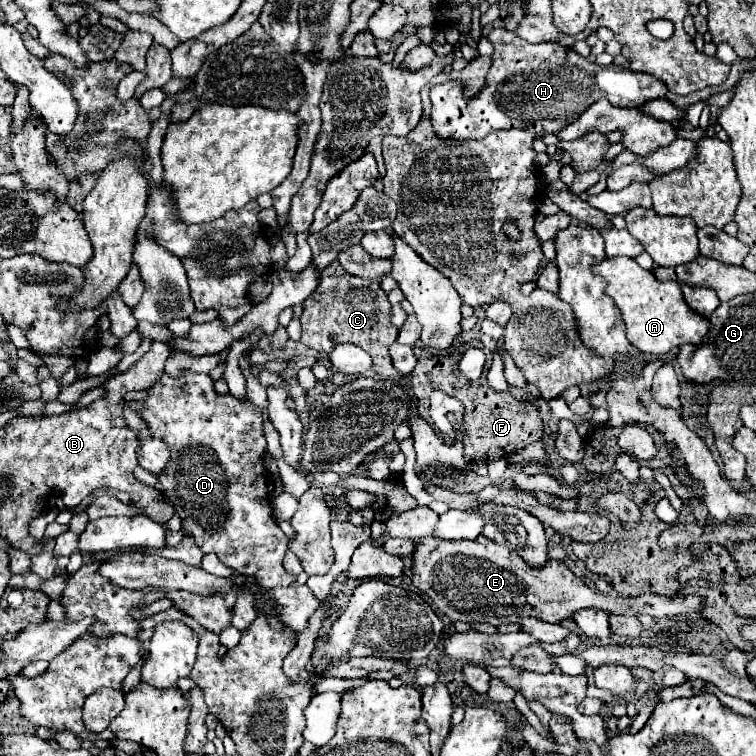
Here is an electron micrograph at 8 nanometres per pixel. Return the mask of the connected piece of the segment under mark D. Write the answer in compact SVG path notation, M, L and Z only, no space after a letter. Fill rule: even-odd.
M163 374L153 388L155 390L147 390L149 398L143 402L145 408L141 418L149 424L153 436L161 438L173 454L167 474L159 476L159 488L165 490L173 508L177 514L181 514L183 528L191 532L195 544L205 554L213 552L225 566L237 570L243 576L253 576L263 590L295 584L295 576L283 568L287 536L277 526L273 508L269 504L269 480L263 458L267 442L263 436L263 420L253 410L253 404L241 402L231 394L217 394L213 390L213 380L207 374L191 374L181 378Z

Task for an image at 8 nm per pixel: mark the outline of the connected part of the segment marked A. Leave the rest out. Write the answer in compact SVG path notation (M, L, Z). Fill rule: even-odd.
M607 258L595 266L595 274L607 280L605 294L615 300L627 324L627 340L641 352L665 356L683 344L699 344L709 330L709 318L693 312L681 296L677 282L661 282L651 270L643 270L633 258Z

